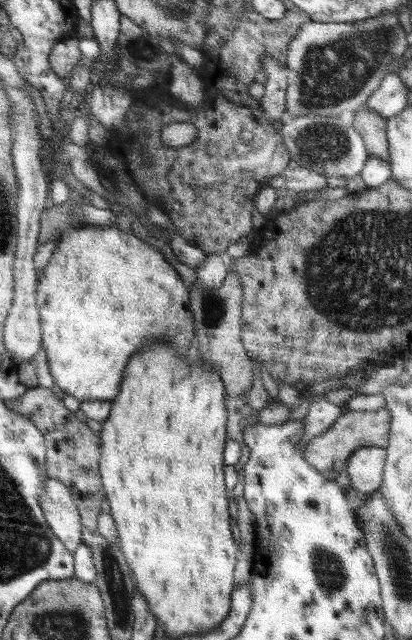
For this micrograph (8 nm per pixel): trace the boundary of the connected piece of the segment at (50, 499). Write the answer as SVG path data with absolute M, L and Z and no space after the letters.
M49 478L40 504L50 529L73 555L80 543L83 543L80 541L80 531L84 530L80 523L81 512L73 499L73 493L70 493L70 487L57 479Z

